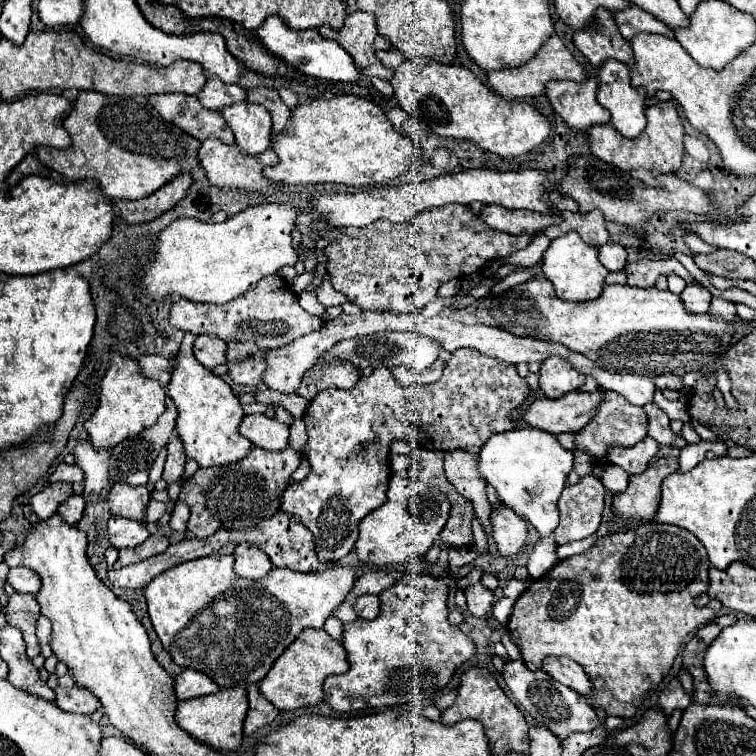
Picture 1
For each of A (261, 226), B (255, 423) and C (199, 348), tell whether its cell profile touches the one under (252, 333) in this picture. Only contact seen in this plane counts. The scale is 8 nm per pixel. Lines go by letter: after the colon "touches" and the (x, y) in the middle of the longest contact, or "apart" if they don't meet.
A: touches (230, 299)
B: apart
C: touches (213, 335)

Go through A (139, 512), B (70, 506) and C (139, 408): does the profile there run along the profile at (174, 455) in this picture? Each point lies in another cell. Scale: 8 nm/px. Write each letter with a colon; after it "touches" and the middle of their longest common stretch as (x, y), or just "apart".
A: apart
B: apart
C: apart

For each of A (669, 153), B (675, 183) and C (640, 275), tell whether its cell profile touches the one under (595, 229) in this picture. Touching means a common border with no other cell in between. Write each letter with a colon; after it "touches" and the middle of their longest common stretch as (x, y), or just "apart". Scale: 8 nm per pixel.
A: apart
B: touches (594, 209)
C: apart

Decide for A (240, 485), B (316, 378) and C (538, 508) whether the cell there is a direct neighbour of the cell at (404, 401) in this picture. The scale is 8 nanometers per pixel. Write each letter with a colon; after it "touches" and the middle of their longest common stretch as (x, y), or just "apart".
A: touches (282, 495)
B: touches (335, 388)
C: touches (496, 433)

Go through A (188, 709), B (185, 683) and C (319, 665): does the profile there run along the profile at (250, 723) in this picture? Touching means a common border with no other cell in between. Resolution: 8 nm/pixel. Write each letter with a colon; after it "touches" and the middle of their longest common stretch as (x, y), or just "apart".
A: touches (247, 710)
B: apart
C: touches (263, 694)

